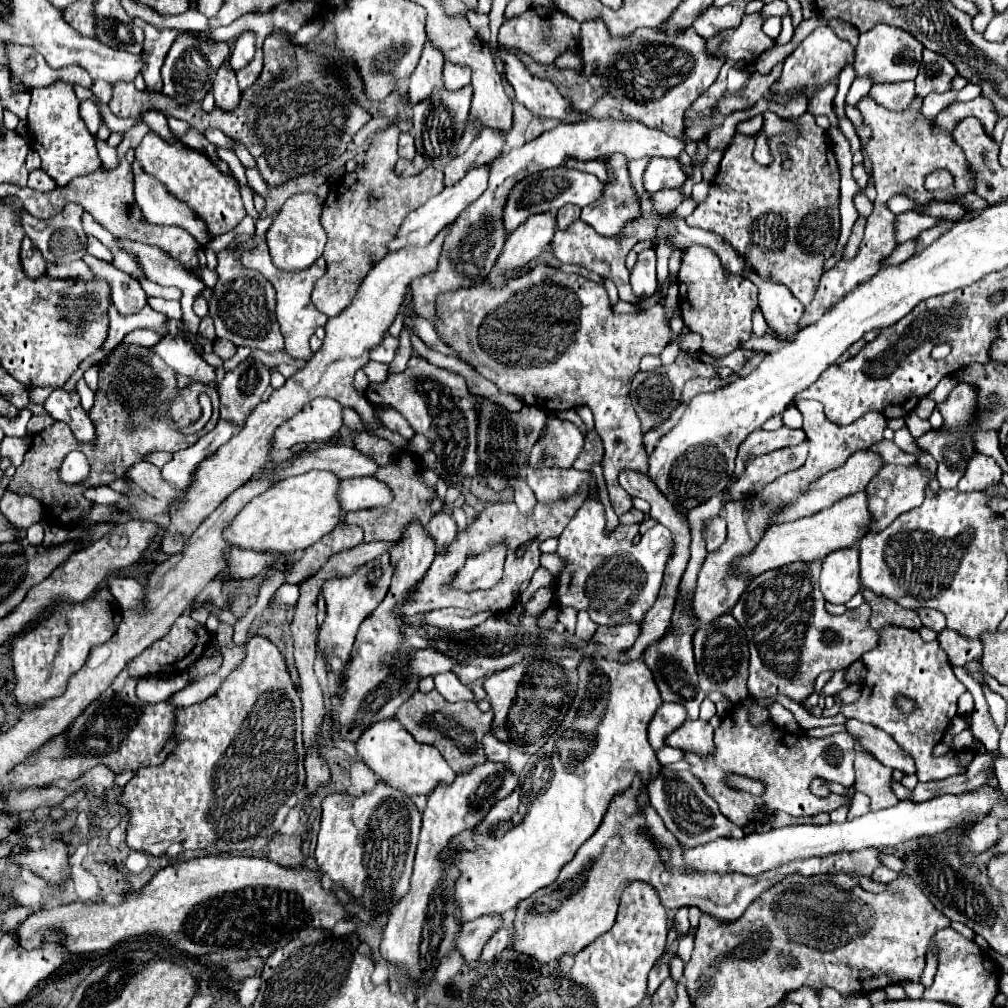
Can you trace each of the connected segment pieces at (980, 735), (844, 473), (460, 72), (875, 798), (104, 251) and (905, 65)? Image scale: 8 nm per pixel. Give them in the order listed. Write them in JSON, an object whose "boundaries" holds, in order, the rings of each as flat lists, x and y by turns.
{"boundaries":[[[954,666,954,674,956,678,972,692,974,696,974,712,972,712,972,732,974,736,986,746,988,752,996,752,998,750,998,740,1000,740,1000,732,996,730,990,714,988,714,988,704,984,700,984,694,982,694,982,688,980,684,964,670,964,668,958,668]],[[858,450,854,452,854,456,850,456,850,460,842,466,842,468,836,468,832,472,828,472,826,476,822,476,820,480,816,480,812,486,810,486,810,492,804,494,800,500,796,500,794,504,786,506,782,510,782,514,776,518,776,524,782,524,782,522,790,522,790,520,798,520,798,518,804,518,804,516,812,516,824,508,830,508,836,500,842,500,846,496,852,496,854,492,862,492,866,490,868,482,872,480,874,474,878,474,878,470,884,466,884,460,880,454,876,452,870,452,870,450]],[[452,62,444,64,444,86,446,86,446,90,454,92,454,90,460,90,468,84,470,84,470,68,460,66,460,64,452,64]],[[856,744,856,792,870,796,872,812,898,804,898,798,892,790,892,772,892,768,878,764,878,760,862,752,862,748]],[[88,236,88,252,92,256,104,260,104,262,112,262,112,252,100,240,96,240,94,236]],[[888,24,874,26,868,32,860,34,858,42,858,60,854,62,856,76,870,76,872,84,884,84,884,82,904,82,914,80,918,76,918,68,922,62,924,46,902,28,894,28]]]}

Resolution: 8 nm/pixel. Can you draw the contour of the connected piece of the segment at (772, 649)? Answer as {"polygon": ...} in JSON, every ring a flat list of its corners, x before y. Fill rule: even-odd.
{"polygon":[[794,562,768,570,748,584,734,606,734,618,744,628,750,644,750,698,786,696,804,702,822,672,846,668,880,644,880,630,870,626,872,610,866,602,842,616,834,616,824,608,824,596,818,588,820,564]]}

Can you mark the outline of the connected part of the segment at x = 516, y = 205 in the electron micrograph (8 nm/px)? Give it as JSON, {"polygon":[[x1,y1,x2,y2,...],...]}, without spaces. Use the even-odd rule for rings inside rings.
{"polygon":[[552,168,552,170,542,170,532,176,526,176,510,190,510,194,506,198,504,216,502,216,506,234,514,232,514,228,518,228,522,222,526,222,526,218,532,214,556,212,558,208,562,208,566,204,578,204,582,208,582,206,598,200,602,196,602,192,604,192,604,184,594,174,586,174,586,172,578,172,578,170]]}

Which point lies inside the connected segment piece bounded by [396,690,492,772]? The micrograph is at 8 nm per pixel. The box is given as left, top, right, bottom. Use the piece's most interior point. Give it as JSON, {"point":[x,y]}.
{"point":[456,729]}

